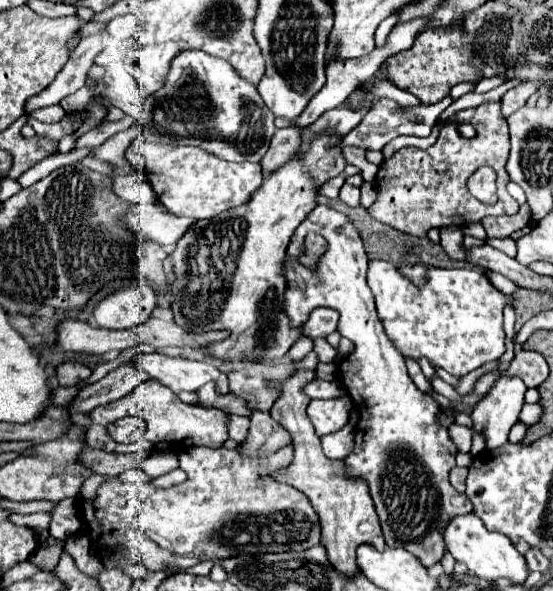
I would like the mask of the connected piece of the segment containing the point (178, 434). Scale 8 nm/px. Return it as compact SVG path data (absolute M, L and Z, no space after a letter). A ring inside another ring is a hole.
M144 380L136 390L128 392L124 398L108 405L100 406L90 412L92 424L86 430L86 442L90 448L102 448L114 454L130 454L138 450L154 450L154 452L182 452L184 448L192 446L208 446L208 448L222 448L228 440L228 412L218 408L202 408L202 406L188 406L176 398L176 394L160 384L158 380ZM126 416L140 416L148 422L148 432L142 440L134 444L118 444L114 442L106 429L106 425Z

